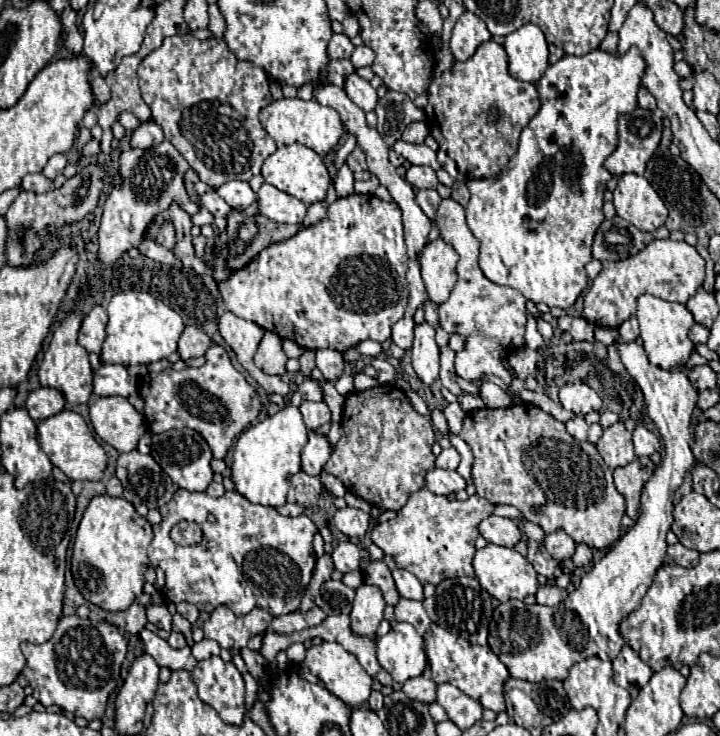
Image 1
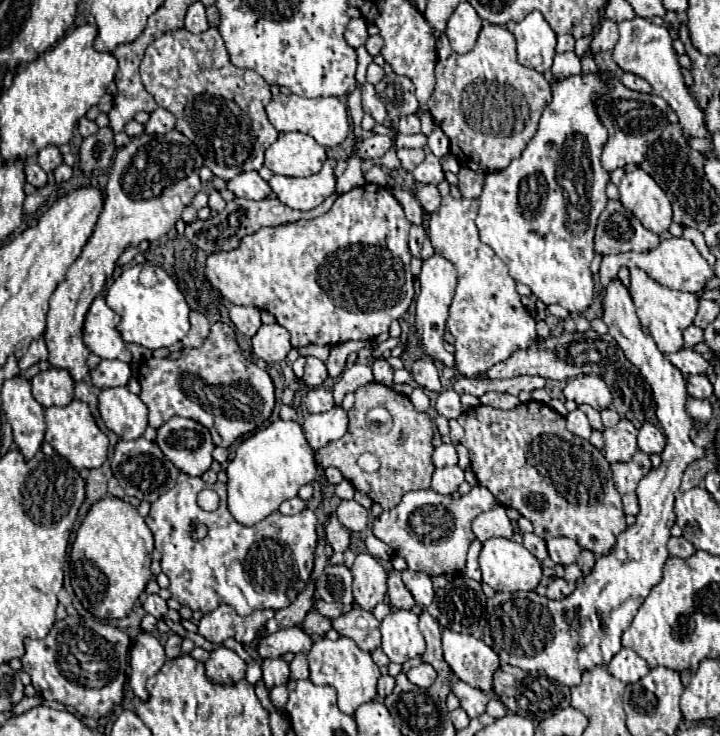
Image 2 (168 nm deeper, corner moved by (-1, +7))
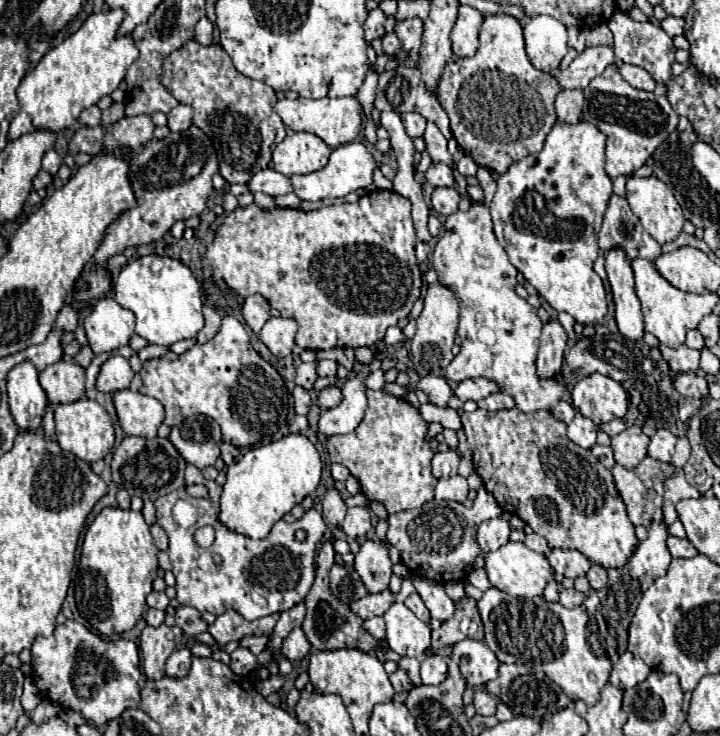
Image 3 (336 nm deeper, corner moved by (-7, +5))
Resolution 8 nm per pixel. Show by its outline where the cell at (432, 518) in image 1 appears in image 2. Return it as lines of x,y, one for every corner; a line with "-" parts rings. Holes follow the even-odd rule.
475,485
467,495
461,495
459,499
453,499
451,495
439,495
433,489
409,491
403,495
395,509
383,511
373,519
373,535
387,543
399,557
403,557
407,567
413,571
427,573
429,577
441,573
463,573
467,549
475,539
471,523
479,513
493,507
497,507
495,497
481,485

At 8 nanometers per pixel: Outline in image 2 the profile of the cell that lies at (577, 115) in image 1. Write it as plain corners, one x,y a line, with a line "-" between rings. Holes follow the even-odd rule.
577,73
577,75
569,75
569,77
563,77
563,79
553,79
551,81
551,89
553,89
553,101
549,103
549,107
543,111
541,119
539,119
539,129
537,133
531,137
531,141
527,143
525,151
521,153
519,159
513,159
509,163
509,167
497,171
497,173
487,173
485,175
485,183
483,183
483,193
479,197
479,213
477,213
477,219
475,219
475,225
479,229
479,235
481,235
481,241
487,243
495,253
497,257
507,265
509,269
509,275
515,279
515,281
521,281
525,283
533,295
537,299
541,299
545,305
551,305
551,303
559,303
561,307
565,307
567,311
571,313
583,313
591,301
593,301
593,275
589,271
589,263
593,259
593,233
595,233
595,225
597,225
597,217
601,215
601,211
605,209
607,205
607,195
605,195
605,187
609,183
609,173
601,167
601,151
607,143
607,129
603,127
603,123
599,121
597,117
597,105
593,103
593,99
597,95
603,95
603,93
609,93
611,87
607,83
607,77
603,73

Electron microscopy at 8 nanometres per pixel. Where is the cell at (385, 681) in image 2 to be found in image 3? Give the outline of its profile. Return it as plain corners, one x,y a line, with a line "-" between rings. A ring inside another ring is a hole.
397,669
389,679
391,679
391,683
393,683
393,687
395,687
397,693
407,693
407,691
411,691
411,687
413,687
409,675
407,675
403,669

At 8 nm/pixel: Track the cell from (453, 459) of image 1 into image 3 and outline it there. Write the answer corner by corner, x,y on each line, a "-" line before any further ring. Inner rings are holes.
445,451
445,453
435,453
431,461
431,473
437,479
447,479
457,473
459,467
459,455
455,451

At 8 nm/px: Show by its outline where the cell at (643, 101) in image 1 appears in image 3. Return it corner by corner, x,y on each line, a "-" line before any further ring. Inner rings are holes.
621,63
621,65
619,65
619,71
621,71
621,77
623,77
631,87
637,87
637,89
643,89
643,91
653,91
653,89
655,89
655,79
653,79
643,67

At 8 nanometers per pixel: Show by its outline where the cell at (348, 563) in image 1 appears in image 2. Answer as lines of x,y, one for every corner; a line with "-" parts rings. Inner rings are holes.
335,515
329,517
329,521
325,525
325,533
327,533
327,541
331,543
335,553
345,553
351,547
351,535
347,529
343,529
343,525
339,525
339,519

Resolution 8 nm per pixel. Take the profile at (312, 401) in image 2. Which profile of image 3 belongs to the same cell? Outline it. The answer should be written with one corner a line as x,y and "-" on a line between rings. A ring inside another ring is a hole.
329,385
323,391
319,391
319,403
323,409
337,407
341,403
341,399
343,399
343,395
341,395
341,389
337,385

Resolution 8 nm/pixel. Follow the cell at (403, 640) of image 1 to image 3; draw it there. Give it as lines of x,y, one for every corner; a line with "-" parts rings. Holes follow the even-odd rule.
393,603
391,609
383,617
385,617
385,623
387,623
387,643
389,643
389,647
401,657
421,657
423,651
431,643
431,629
423,621
419,621
405,603

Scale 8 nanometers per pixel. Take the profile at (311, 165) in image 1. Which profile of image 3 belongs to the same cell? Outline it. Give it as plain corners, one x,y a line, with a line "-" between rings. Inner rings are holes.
291,133
273,149
273,165
283,175
305,175
325,167
331,151
313,133

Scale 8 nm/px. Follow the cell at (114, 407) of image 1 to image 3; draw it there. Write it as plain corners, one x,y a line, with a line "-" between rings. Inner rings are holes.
129,389
117,391
113,395
113,401
119,423
127,435
137,435
145,439
153,439
157,435
157,429
165,419
161,401
143,393
133,393

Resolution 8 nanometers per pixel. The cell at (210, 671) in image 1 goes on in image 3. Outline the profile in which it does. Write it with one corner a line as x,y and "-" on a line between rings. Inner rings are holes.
237,647
231,653
231,665
229,665
237,675
249,675
251,671
255,671
257,667
257,657
243,647

